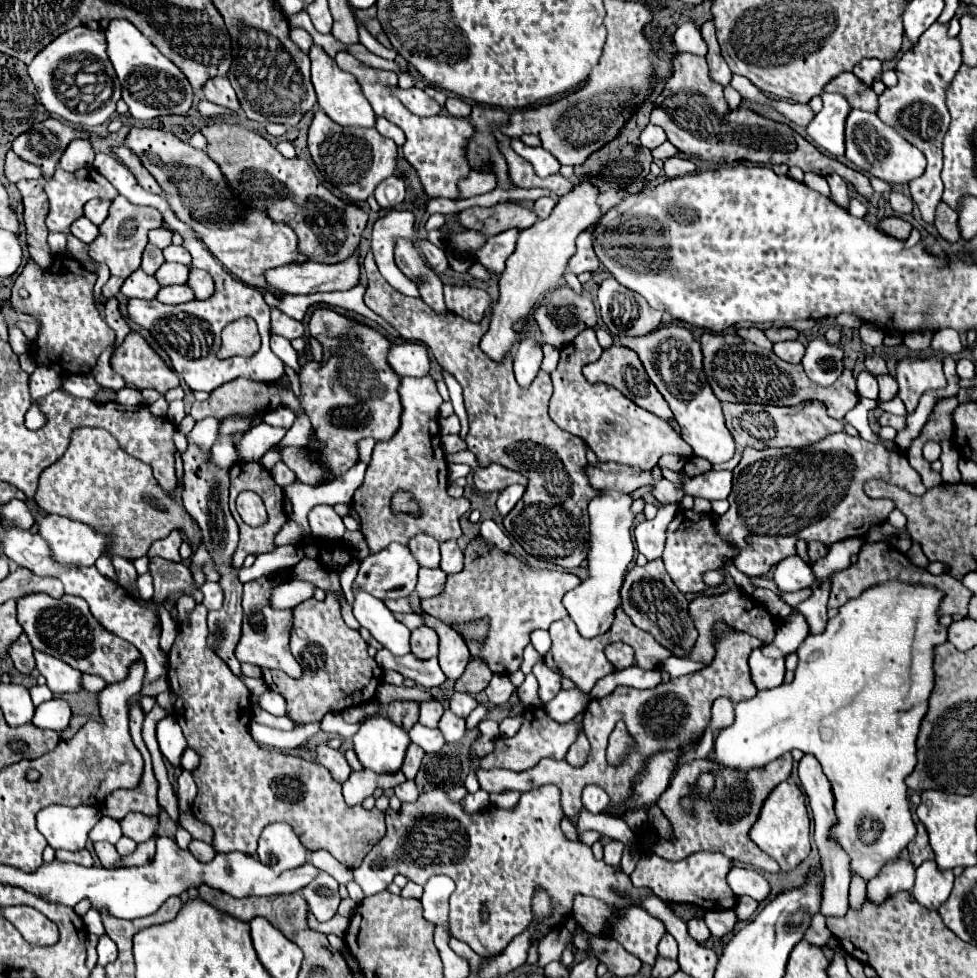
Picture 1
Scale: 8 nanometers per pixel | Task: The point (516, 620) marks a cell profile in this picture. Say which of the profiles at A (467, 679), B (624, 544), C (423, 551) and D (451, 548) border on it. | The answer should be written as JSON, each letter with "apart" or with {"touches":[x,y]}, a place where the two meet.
{"A":{"touches":[485,663]},"B":{"touches":[565,594]},"C":{"touches":[429,567]},"D":{"touches":[455,572]}}

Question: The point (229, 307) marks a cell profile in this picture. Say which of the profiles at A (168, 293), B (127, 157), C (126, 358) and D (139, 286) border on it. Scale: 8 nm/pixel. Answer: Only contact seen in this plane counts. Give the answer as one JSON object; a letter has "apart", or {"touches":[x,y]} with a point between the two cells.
{"A":{"touches":[173,304]},"B":{"touches":[136,177]},"C":{"touches":[176,373]},"D":{"touches":[141,298]}}

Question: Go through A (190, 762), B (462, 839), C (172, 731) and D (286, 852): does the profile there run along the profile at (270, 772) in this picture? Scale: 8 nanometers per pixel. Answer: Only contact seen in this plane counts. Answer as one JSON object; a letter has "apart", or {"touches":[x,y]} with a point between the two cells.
{"A":{"touches":[198,754]},"B":{"touches":[385,824]},"C":{"touches":[180,728]},"D":{"touches":[290,826]}}

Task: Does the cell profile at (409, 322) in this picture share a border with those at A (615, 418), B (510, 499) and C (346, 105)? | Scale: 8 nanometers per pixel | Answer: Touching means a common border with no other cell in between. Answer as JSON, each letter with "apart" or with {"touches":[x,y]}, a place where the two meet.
{"A":{"touches":[555,422]},"B":{"touches":[516,502]},"C":"apart"}

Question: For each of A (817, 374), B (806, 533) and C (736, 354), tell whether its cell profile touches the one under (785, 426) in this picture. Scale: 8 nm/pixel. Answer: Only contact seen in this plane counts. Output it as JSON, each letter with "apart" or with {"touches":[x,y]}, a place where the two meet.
{"A":"apart","B":{"touches":[792,446]},"C":{"touches":[825,409]}}

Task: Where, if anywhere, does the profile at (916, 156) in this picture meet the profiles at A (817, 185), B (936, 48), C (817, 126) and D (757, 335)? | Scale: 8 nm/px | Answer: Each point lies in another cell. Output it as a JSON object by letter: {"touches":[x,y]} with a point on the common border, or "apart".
{"A":"apart","B":{"touches":[908,142]},"C":{"touches":[843,132]},"D":"apart"}

